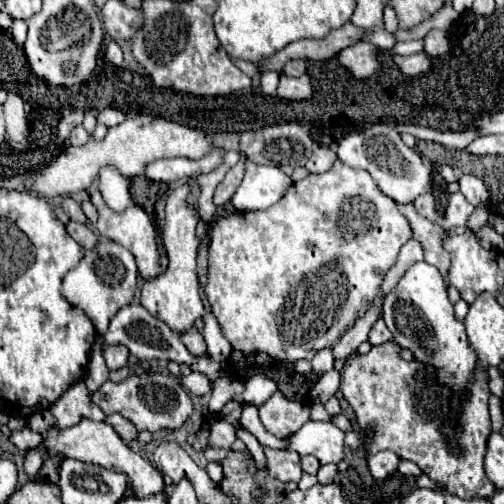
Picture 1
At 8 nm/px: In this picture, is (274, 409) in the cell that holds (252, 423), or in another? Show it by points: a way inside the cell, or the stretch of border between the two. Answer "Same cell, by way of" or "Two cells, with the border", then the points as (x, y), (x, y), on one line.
Two cells, with the border (258, 406), (259, 416), (262, 420), (262, 423), (264, 424), (264, 427), (266, 428), (266, 431), (286, 441)

